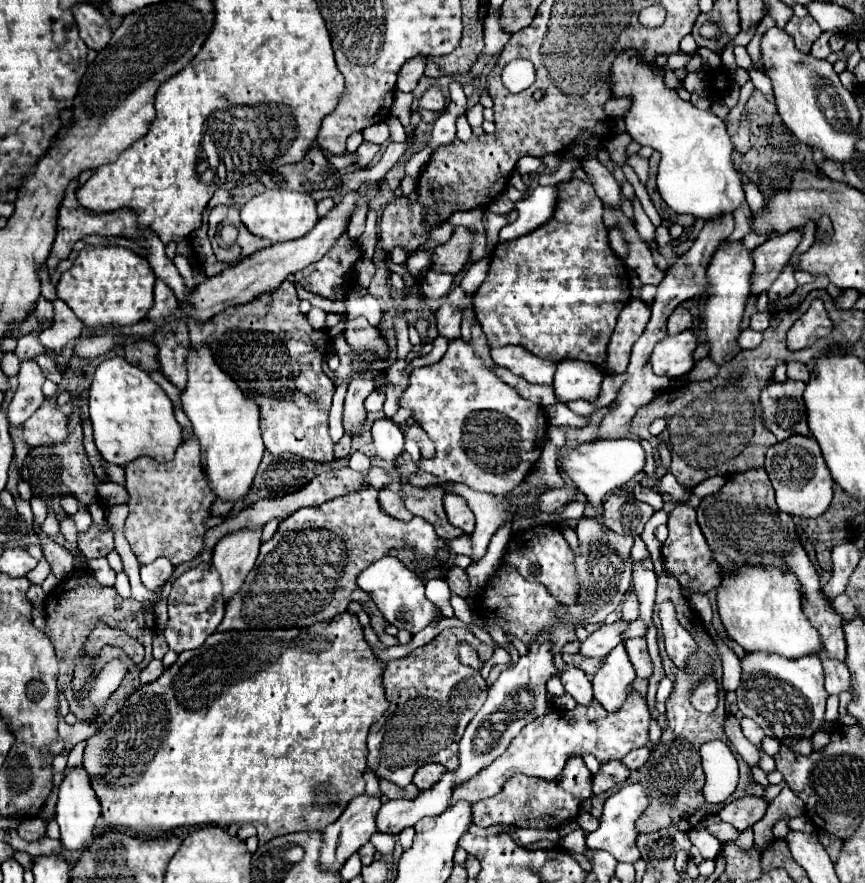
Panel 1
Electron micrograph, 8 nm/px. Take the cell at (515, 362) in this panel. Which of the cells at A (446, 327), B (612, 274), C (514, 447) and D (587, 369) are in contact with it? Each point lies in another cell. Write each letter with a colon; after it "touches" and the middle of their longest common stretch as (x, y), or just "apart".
A: apart
B: touches (527, 351)
C: touches (492, 357)
D: touches (555, 374)

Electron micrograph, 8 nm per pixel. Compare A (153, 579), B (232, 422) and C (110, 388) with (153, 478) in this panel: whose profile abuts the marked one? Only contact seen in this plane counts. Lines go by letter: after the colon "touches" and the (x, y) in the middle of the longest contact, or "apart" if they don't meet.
A: touches (158, 558)
B: touches (203, 468)
C: touches (149, 455)

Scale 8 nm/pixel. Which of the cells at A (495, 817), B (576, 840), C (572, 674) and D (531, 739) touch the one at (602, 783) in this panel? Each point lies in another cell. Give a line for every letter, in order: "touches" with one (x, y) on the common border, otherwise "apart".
A: touches (591, 784)
B: apart
C: apart
D: touches (611, 760)

